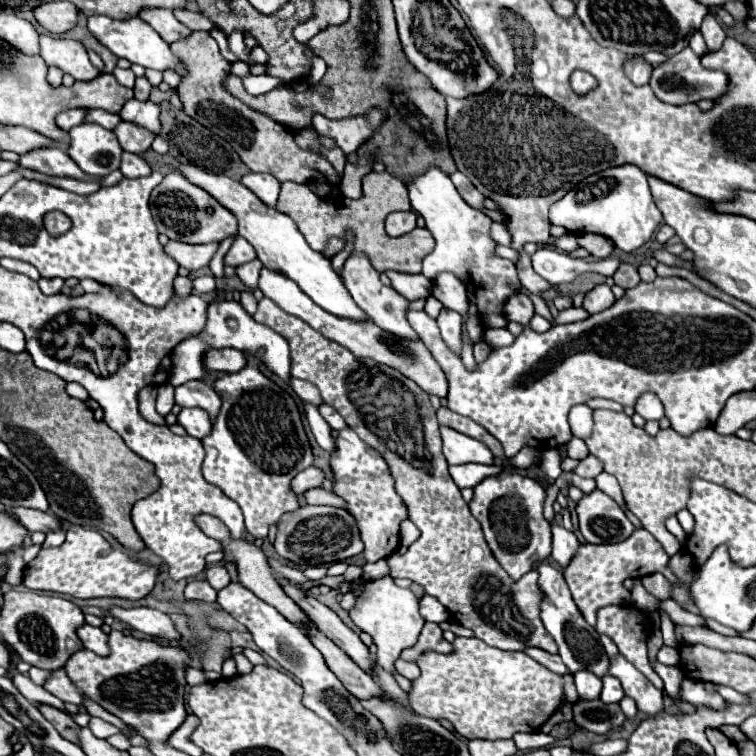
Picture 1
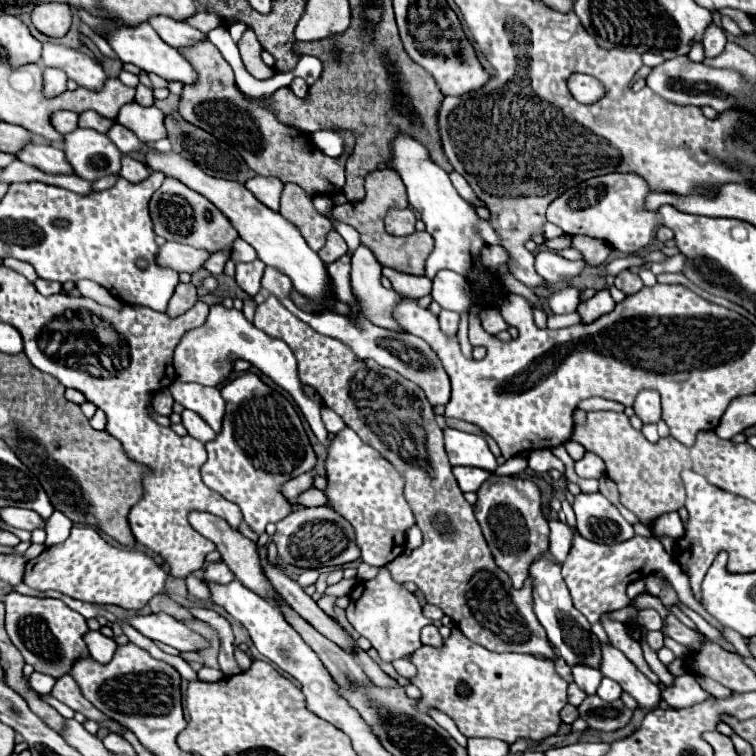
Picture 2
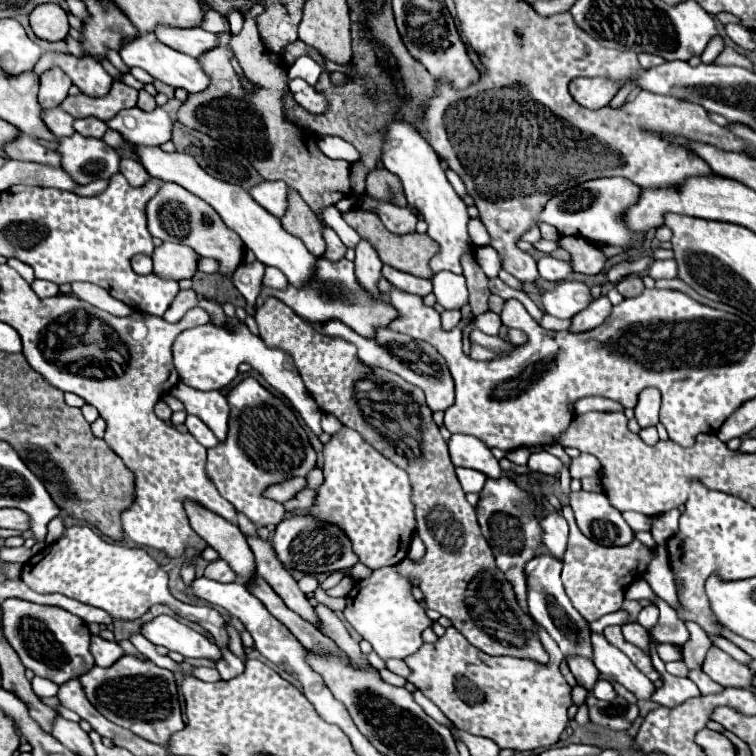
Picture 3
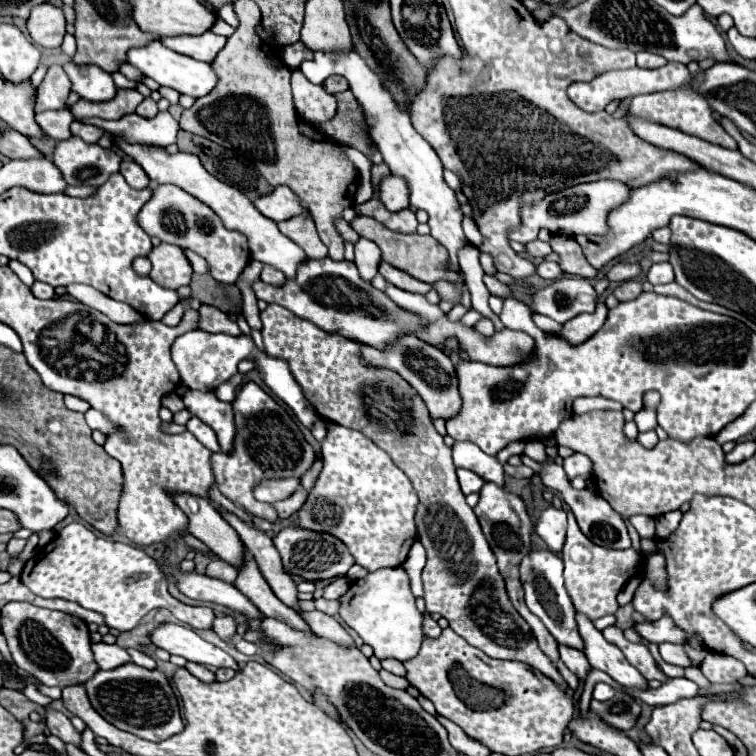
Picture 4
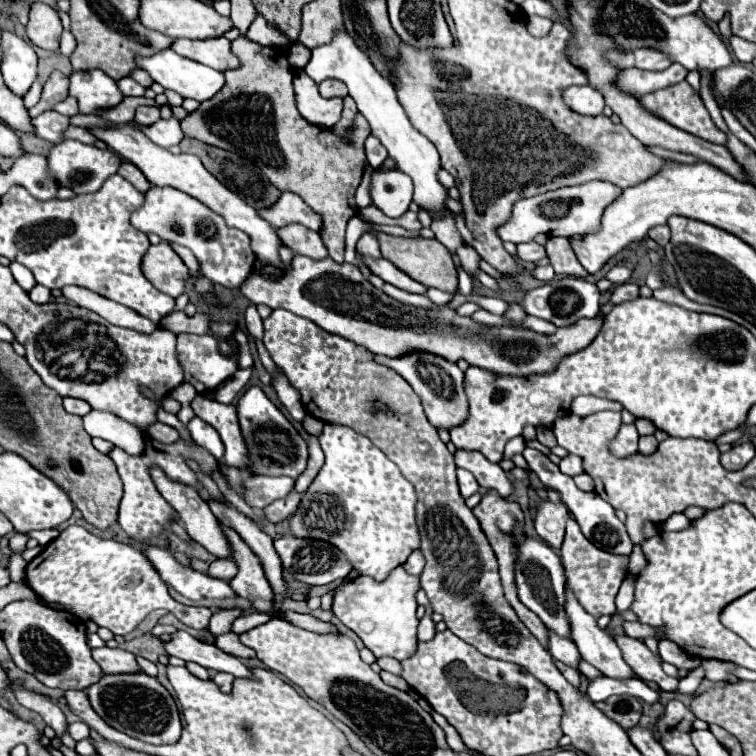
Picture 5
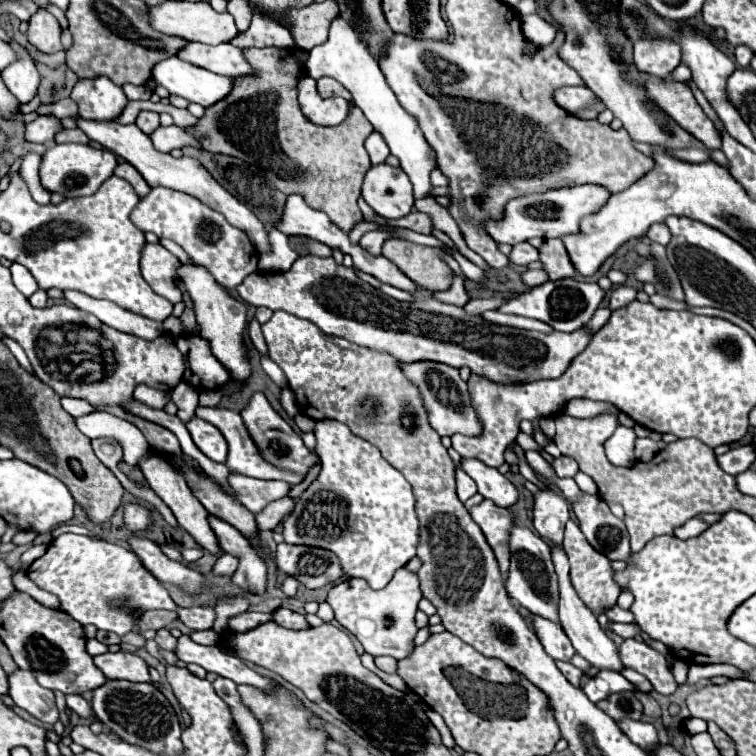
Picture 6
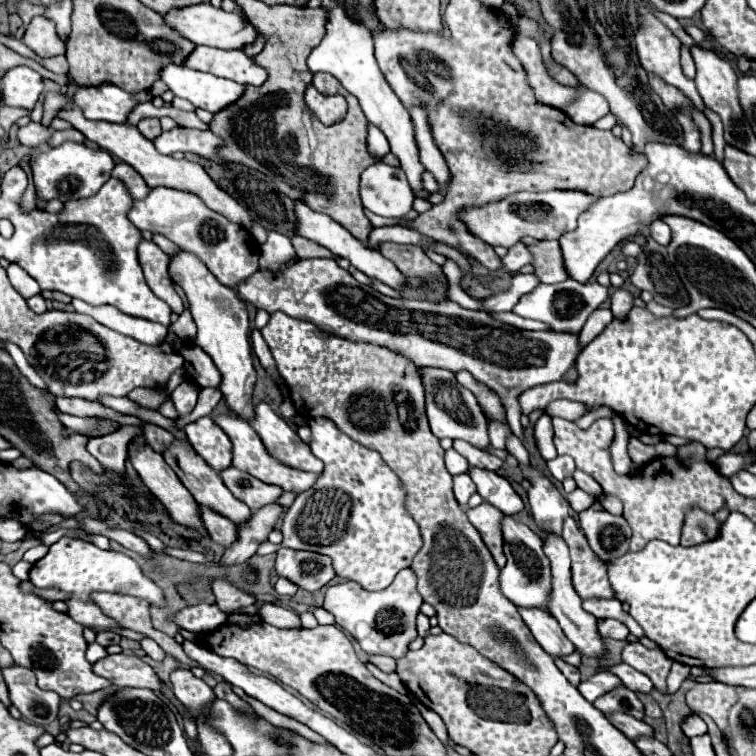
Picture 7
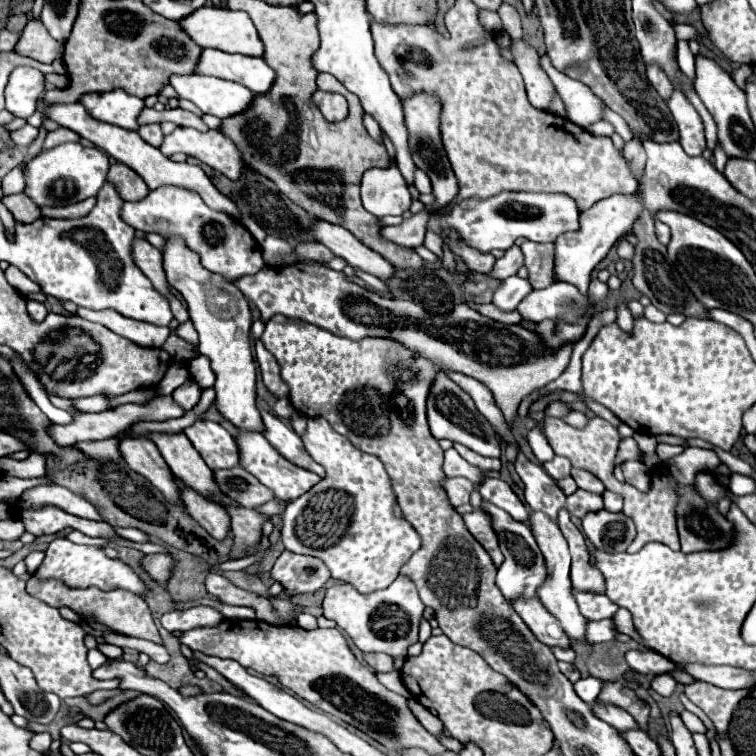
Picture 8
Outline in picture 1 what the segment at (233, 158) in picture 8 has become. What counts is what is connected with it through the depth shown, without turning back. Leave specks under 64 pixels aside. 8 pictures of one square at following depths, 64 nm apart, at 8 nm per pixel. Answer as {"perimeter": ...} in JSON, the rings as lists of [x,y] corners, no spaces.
{"perimeter":[[[134,98],[128,100],[128,102],[124,104],[124,108],[120,110],[122,120],[126,120],[126,122],[136,122],[136,124],[140,124],[140,126],[156,132],[156,134],[160,132],[158,114],[160,114],[160,108],[158,108],[154,102],[150,102],[150,100],[142,102],[142,100],[134,100]]]}

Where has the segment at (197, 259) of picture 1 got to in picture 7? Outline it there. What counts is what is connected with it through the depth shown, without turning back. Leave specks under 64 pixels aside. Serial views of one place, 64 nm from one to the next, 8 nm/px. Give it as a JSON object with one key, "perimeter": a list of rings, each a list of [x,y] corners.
{"perimeter":[[[142,240],[140,246],[138,246],[138,260],[142,262],[142,270],[144,270],[144,276],[146,276],[146,282],[148,282],[150,290],[158,298],[168,302],[168,306],[174,312],[180,314],[184,310],[182,298],[178,296],[176,286],[174,286],[174,282],[170,278],[170,272],[168,272],[168,266],[170,266],[172,258],[166,252],[162,252],[154,242]]]}

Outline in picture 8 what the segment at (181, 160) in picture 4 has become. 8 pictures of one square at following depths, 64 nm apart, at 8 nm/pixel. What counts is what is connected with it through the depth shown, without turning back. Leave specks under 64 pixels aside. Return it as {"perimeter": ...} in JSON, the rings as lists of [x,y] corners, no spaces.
{"perimeter":[[[74,102],[74,104],[54,104],[52,108],[50,106],[44,108],[44,104],[38,104],[38,108],[50,120],[54,120],[60,126],[70,128],[76,134],[80,134],[82,138],[90,140],[96,148],[100,148],[102,152],[106,152],[110,158],[114,158],[114,160],[130,166],[134,172],[138,172],[142,176],[142,180],[148,184],[150,190],[156,190],[160,186],[178,186],[178,188],[184,188],[184,190],[192,190],[192,192],[198,192],[202,196],[202,200],[206,202],[208,208],[220,210],[220,212],[224,212],[224,214],[228,214],[228,216],[232,216],[236,220],[242,218],[238,206],[228,196],[224,196],[222,192],[218,192],[218,188],[210,182],[210,178],[204,174],[204,170],[200,166],[188,164],[188,162],[174,162],[174,160],[166,158],[158,148],[154,148],[152,144],[148,144],[146,140],[142,140],[138,132],[128,132],[126,128],[122,130],[122,128],[116,128],[114,124],[104,124],[100,120],[90,118],[80,102]]]}

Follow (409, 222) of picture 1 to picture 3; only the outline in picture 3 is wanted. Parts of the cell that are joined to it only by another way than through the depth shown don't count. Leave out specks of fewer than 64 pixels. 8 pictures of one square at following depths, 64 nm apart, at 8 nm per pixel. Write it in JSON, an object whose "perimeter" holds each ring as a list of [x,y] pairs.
{"perimeter":[[[364,196],[360,200],[360,208],[376,210],[380,214],[380,220],[384,222],[384,226],[394,234],[410,234],[416,230],[418,218],[410,208],[400,208],[390,202],[374,202],[368,196]]]}

